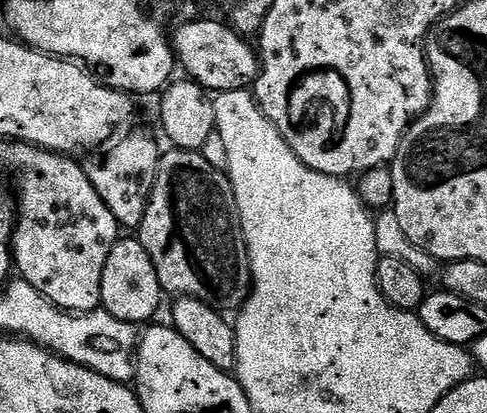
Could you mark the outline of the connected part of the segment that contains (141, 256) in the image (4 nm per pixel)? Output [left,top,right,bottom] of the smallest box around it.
[101,236,164,324]

